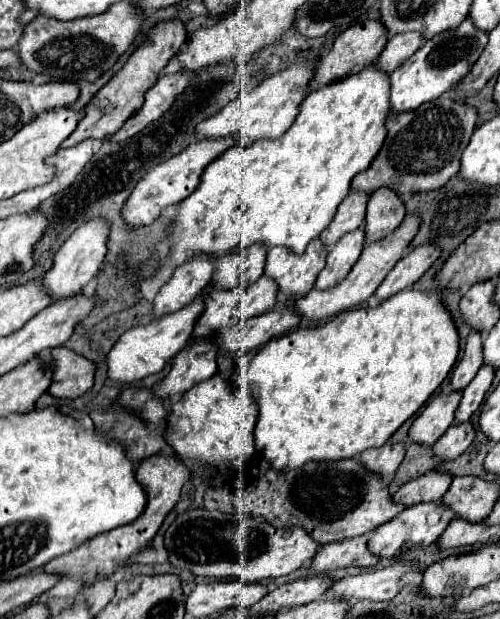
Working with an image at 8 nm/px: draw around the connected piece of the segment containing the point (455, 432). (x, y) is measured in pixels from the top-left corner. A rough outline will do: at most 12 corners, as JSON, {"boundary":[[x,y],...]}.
{"boundary":[[471,421],[451,425],[433,445],[439,459],[459,457],[475,439]]}

